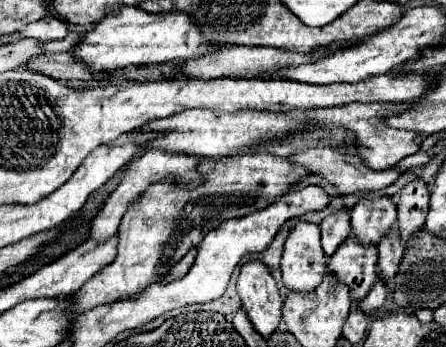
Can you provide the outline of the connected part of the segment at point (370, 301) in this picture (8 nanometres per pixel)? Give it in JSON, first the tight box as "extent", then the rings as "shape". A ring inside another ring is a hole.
{"extent":[355,277,389,313],"shape":[[[377,277],[377,283],[371,287],[371,291],[365,295],[365,299],[361,299],[357,303],[355,309],[361,311],[361,313],[369,313],[373,309],[379,309],[387,301],[387,293],[389,293],[387,283],[381,277]]]}

